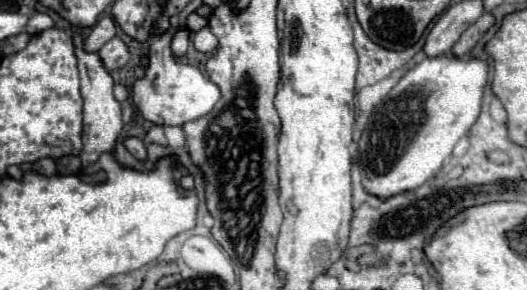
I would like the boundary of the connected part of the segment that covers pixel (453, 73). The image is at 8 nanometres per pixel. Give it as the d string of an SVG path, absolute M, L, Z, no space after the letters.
M428 56L418 62L412 70L408 70L398 84L388 92L384 106L376 108L376 112L366 122L366 130L362 132L362 140L358 146L358 166L362 176L364 190L378 198L390 198L394 194L414 190L434 178L442 168L442 162L452 154L456 142L468 134L472 124L480 114L484 86L488 82L488 62L480 58L458 58L458 56Z

